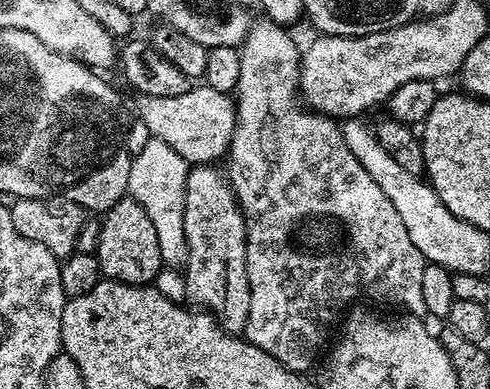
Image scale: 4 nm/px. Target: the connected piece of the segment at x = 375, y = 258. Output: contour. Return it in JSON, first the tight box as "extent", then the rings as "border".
{"extent":[226,17,427,373],"border":[[[267,17],[257,18],[248,31],[248,36],[238,48],[242,70],[238,73],[238,85],[234,92],[236,128],[226,152],[226,160],[228,159],[226,174],[228,182],[232,184],[232,192],[240,203],[240,211],[244,215],[244,228],[248,230],[246,233],[246,265],[250,281],[250,313],[246,317],[246,325],[242,332],[243,338],[247,339],[249,343],[258,345],[258,349],[270,353],[270,357],[274,357],[290,370],[308,373],[312,362],[316,359],[316,354],[320,351],[320,346],[324,343],[324,338],[328,335],[328,326],[336,319],[336,314],[340,310],[343,312],[345,309],[351,308],[355,304],[352,302],[362,298],[363,295],[369,295],[372,299],[385,299],[386,302],[396,306],[393,308],[403,309],[410,315],[427,316],[426,301],[422,301],[422,273],[426,261],[422,257],[422,253],[418,253],[414,241],[410,241],[410,233],[406,233],[406,225],[402,225],[402,217],[398,217],[398,209],[394,209],[394,205],[390,205],[386,193],[382,193],[382,189],[378,189],[374,177],[370,177],[370,173],[366,173],[366,169],[362,165],[358,165],[358,157],[354,157],[354,153],[350,153],[350,149],[340,135],[337,120],[309,109],[298,98],[302,51],[299,46],[296,48],[295,41],[284,31],[287,30],[281,24],[270,21]]]}

